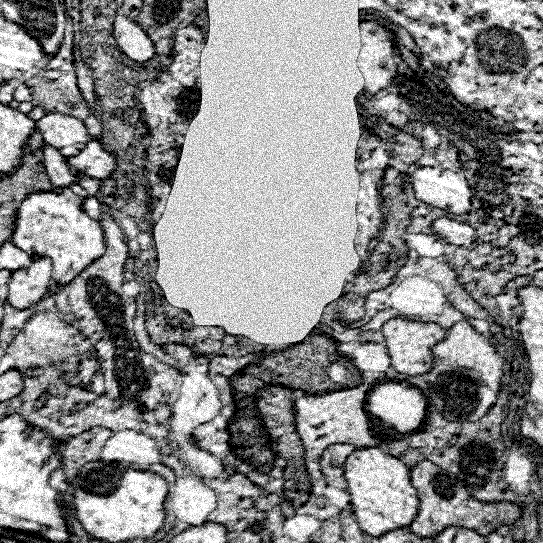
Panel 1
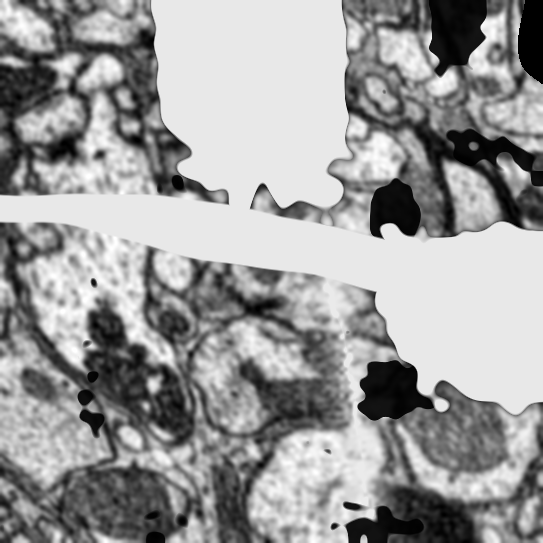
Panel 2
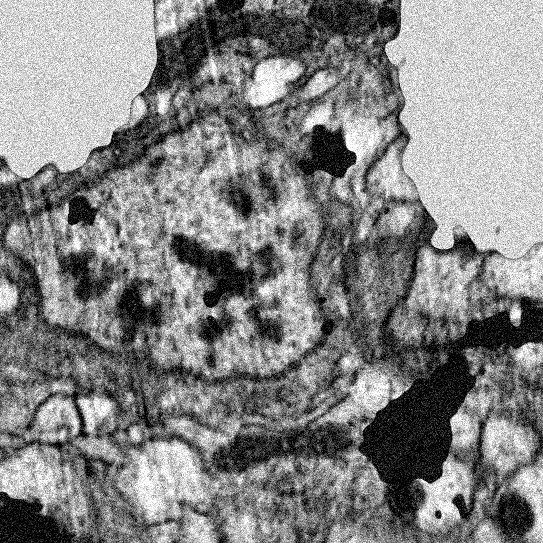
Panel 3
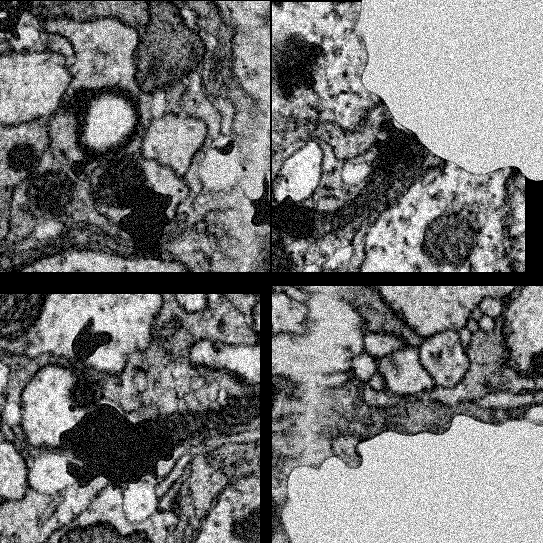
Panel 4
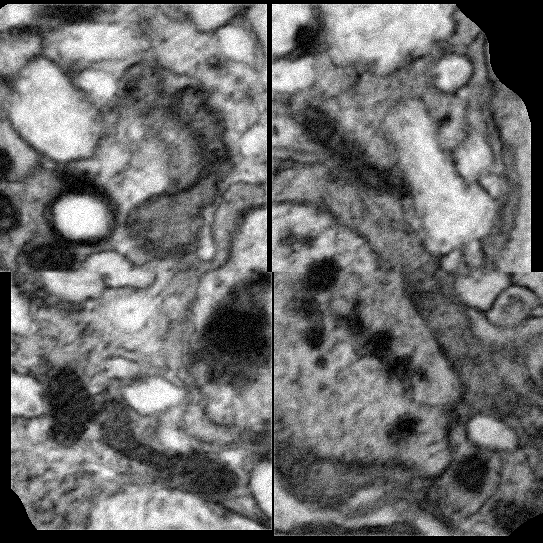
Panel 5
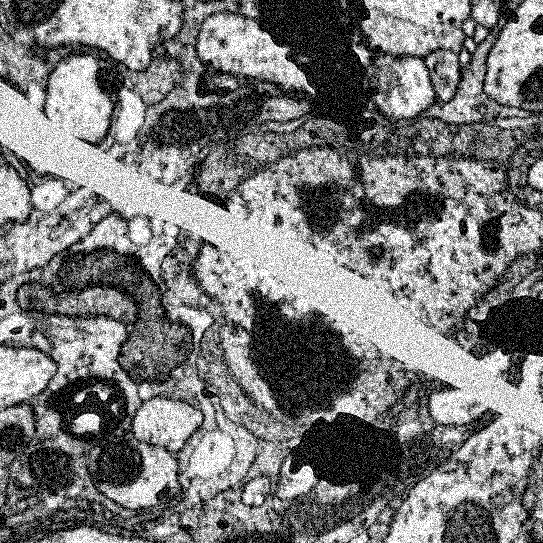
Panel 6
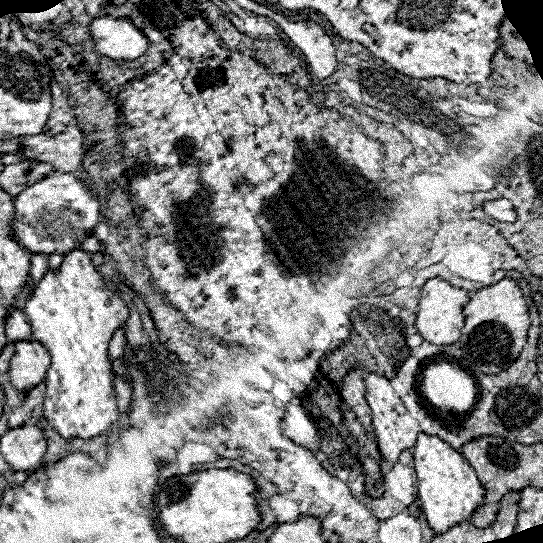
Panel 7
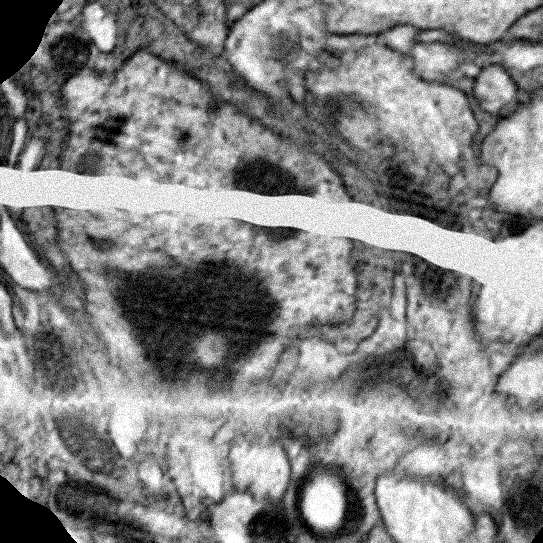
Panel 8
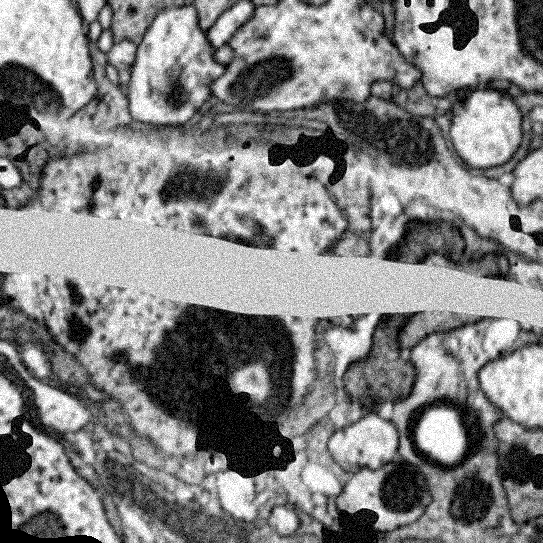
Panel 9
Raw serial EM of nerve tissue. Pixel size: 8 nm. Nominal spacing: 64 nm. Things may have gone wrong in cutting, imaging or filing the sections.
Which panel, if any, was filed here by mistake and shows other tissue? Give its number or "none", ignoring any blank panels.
2

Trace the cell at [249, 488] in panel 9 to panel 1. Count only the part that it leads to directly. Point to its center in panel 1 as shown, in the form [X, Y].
[437, 187]

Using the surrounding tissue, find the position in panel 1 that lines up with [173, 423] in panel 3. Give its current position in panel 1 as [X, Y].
[114, 236]

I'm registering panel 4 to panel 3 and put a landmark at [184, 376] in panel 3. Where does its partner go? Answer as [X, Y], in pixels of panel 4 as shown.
[327, 428]

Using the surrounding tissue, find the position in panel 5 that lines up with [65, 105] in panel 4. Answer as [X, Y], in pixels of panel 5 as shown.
[70, 170]

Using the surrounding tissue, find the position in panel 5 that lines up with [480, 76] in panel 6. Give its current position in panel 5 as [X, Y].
[528, 330]

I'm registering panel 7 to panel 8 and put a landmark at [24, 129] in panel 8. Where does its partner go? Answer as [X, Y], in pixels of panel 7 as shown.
[241, 4]

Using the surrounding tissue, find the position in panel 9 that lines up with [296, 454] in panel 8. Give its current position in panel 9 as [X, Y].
[389, 407]

